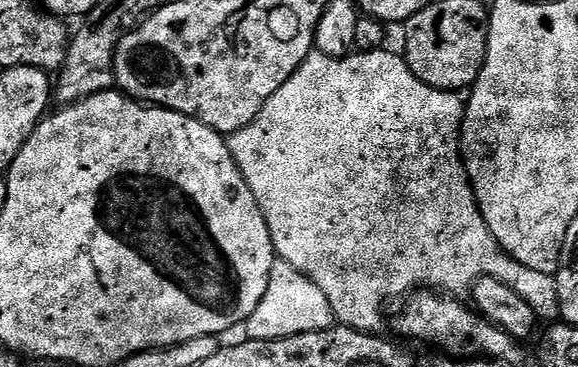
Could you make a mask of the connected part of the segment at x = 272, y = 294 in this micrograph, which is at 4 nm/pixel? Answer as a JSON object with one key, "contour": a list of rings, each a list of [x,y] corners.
{"contour":[[[312,51],[289,78],[289,82],[285,82],[285,86],[281,86],[281,90],[277,90],[277,94],[273,94],[269,102],[265,102],[261,114],[257,114],[257,118],[253,118],[249,126],[226,137],[227,149],[231,151],[233,162],[241,170],[249,190],[253,190],[253,198],[257,198],[257,206],[269,226],[269,234],[273,238],[275,254],[278,257],[269,274],[265,298],[261,298],[257,310],[253,310],[251,317],[245,321],[245,336],[248,340],[276,340],[289,338],[293,334],[309,334],[332,327],[336,321],[344,328],[379,334],[384,331],[383,307],[390,300],[403,295],[406,297],[412,290],[419,290],[424,286],[447,294],[461,294],[459,292],[468,291],[471,285],[477,282],[477,278],[482,276],[501,278],[505,286],[517,290],[517,294],[521,294],[521,298],[525,298],[529,306],[533,306],[540,321],[555,322],[560,319],[555,276],[550,272],[529,270],[529,266],[517,262],[495,241],[492,232],[485,225],[485,218],[475,201],[471,179],[467,177],[467,168],[463,165],[463,157],[459,150],[464,97],[459,92],[446,92],[421,82],[421,78],[413,74],[413,70],[400,53],[398,56],[395,52],[387,51],[356,51],[342,58],[329,58],[325,54]]]}

